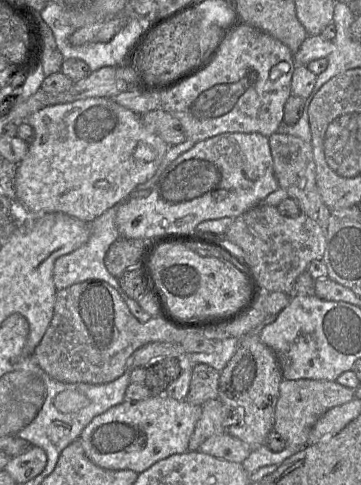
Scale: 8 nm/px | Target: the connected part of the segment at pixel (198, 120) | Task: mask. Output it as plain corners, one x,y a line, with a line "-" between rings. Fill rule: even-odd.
250,25
225,29
210,65
172,89
161,92
162,109
181,123
186,140
198,143
224,133
260,133
269,137
279,131
284,106
291,93
291,78
296,68
293,54
281,41

